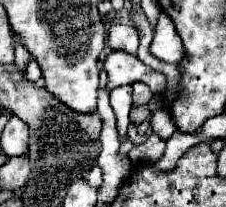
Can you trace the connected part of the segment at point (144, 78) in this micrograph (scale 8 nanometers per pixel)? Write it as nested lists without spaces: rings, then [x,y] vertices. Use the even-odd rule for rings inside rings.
[[[122,50],[108,54],[104,62],[104,70],[108,72],[108,84],[106,84],[108,90],[122,84],[132,84],[136,80],[148,84],[148,88],[156,96],[160,96],[166,88],[166,76],[162,72],[152,70],[138,56],[122,52]]]

